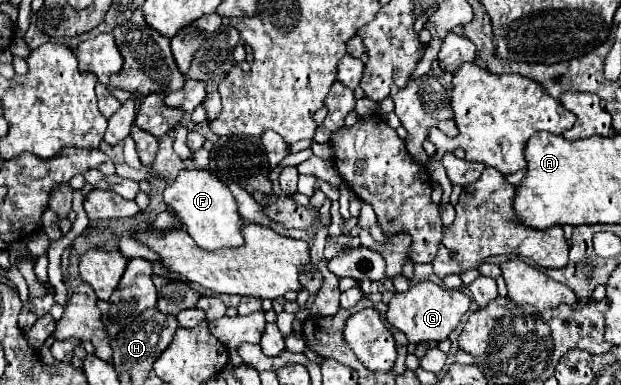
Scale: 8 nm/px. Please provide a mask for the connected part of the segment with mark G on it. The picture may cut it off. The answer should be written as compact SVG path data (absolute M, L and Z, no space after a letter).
M422 281L404 293L396 293L388 303L386 321L402 331L410 343L444 341L456 329L462 315L470 309L470 297L458 289L444 289L432 281Z

